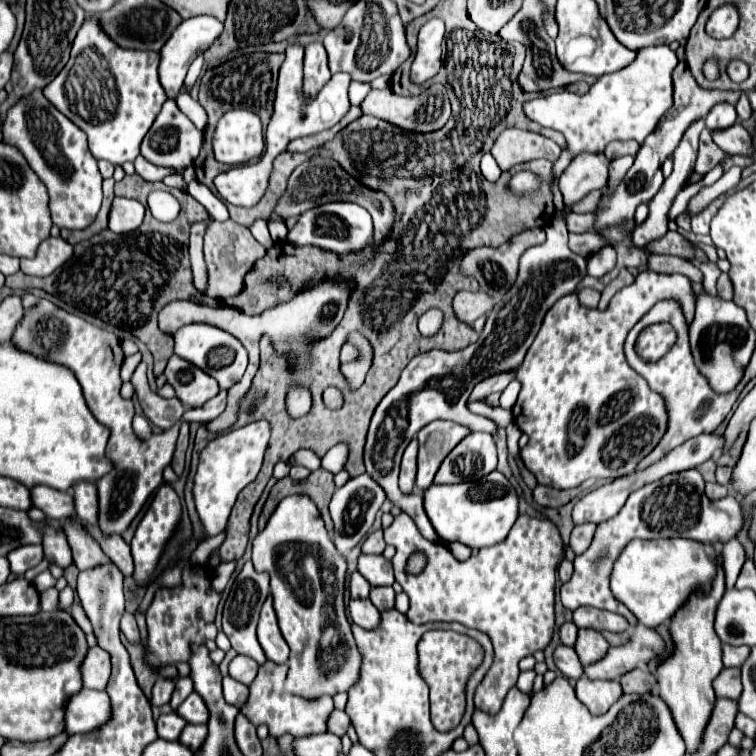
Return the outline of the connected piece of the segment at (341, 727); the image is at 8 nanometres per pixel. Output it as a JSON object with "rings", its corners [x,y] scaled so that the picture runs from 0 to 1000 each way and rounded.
{"rings":[[[440,939],[435,944],[435,952],[433,952],[433,968],[454,974],[459,968],[462,958],[464,958],[464,952],[462,952],[462,947],[456,947],[454,939]]]}

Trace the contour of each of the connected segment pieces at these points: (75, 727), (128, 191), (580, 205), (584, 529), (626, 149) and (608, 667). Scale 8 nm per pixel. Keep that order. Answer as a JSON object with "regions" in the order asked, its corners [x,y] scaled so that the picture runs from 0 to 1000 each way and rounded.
{"regions":[[[[104,913],[102,918],[91,921],[83,952],[83,968],[91,974],[120,968],[144,952],[144,921],[131,913]]],[[[176,230],[176,233],[165,233],[160,241],[152,243],[152,257],[155,259],[165,259],[165,262],[179,262],[184,265],[189,272],[194,272],[194,257],[200,251],[208,251],[205,241],[192,241],[187,233]]],[[[784,251],[784,254],[779,254],[774,262],[769,262],[769,267],[755,270],[755,278],[758,278],[758,280],[769,280],[769,283],[782,280],[782,278],[790,272],[792,259],[795,259],[795,257],[792,257],[792,251]]],[[[769,693],[769,696],[758,698],[755,725],[761,728],[761,733],[769,733],[779,725],[779,720],[784,714],[784,706],[787,706],[787,698],[790,698],[790,693]]],[[[816,185],[800,196],[800,206],[806,212],[813,212],[816,206],[824,206],[824,204],[843,204],[843,198],[845,198],[845,190],[840,185]]],[[[843,825],[829,854],[806,857],[795,873],[771,881],[771,894],[779,899],[819,899],[827,889],[872,868],[880,868],[880,849],[864,831]]]]}

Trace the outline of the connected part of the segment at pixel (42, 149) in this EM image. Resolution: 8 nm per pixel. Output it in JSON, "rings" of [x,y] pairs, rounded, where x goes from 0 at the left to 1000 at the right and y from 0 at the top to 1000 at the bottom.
{"rings":[[[44,119],[9,146],[9,156],[4,161],[4,188],[22,193],[52,238],[62,246],[73,299],[107,304],[126,291],[136,262],[128,212],[115,196],[115,180],[57,127],[57,119]]]}

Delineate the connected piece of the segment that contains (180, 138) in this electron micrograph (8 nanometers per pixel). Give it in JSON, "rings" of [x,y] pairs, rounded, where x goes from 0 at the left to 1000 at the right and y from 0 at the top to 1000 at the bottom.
{"rings":[[[221,132],[213,143],[213,151],[205,156],[200,172],[194,175],[192,185],[187,188],[187,206],[202,214],[205,220],[231,222],[237,228],[253,220],[255,212],[263,206],[266,188],[269,188],[269,175],[261,172],[258,164],[234,143],[231,132]]]}

